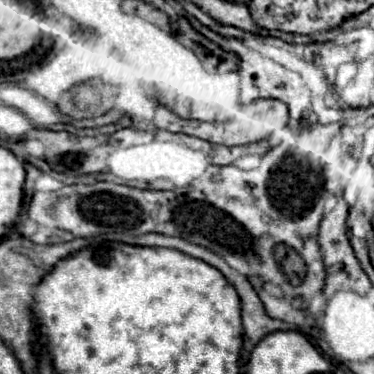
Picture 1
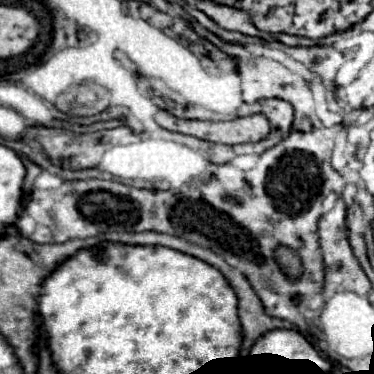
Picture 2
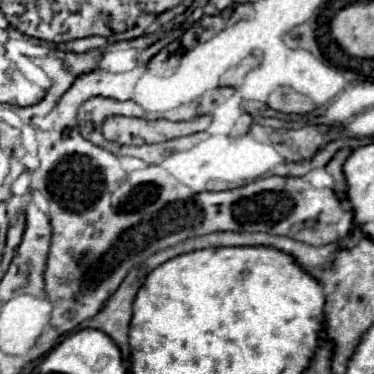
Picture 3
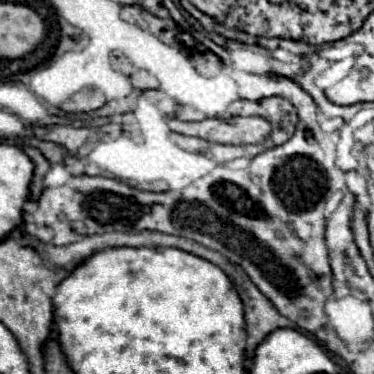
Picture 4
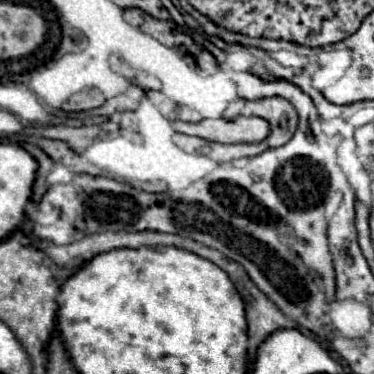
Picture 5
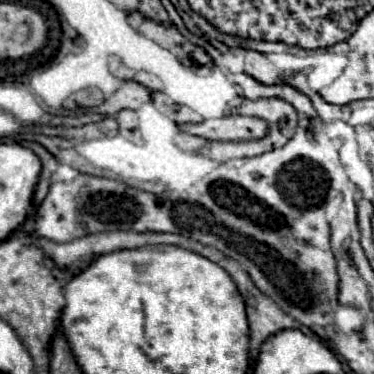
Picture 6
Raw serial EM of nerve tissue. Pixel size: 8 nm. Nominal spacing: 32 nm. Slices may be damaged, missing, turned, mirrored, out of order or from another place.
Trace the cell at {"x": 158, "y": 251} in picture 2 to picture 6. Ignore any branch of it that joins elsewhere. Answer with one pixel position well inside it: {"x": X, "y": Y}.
{"x": 166, "y": 329}

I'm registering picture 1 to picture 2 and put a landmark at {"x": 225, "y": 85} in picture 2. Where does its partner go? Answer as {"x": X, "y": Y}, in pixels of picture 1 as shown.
{"x": 222, "y": 84}

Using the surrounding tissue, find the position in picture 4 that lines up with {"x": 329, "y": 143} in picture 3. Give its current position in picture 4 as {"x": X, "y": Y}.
{"x": 44, "y": 143}

